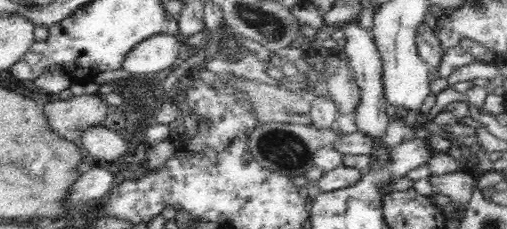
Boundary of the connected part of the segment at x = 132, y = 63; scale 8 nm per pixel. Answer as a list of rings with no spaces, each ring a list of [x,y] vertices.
[[[158,34],[150,36],[150,40],[144,40],[142,44],[134,46],[122,64],[124,72],[130,72],[132,76],[140,74],[152,74],[152,72],[162,72],[162,70],[172,70],[180,56],[180,44],[176,36],[170,34]]]

